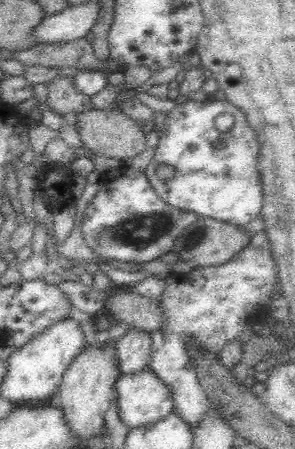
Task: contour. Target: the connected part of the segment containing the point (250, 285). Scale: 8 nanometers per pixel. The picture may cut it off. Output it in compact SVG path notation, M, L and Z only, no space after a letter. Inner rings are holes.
M264 230L257 232L239 253L235 254L226 264L222 266L208 266L208 268L194 268L187 274L175 275L171 272L165 280L165 289L161 296L160 313L162 313L162 326L158 330L148 331L152 344L150 344L150 362L148 368L152 373L170 387L172 393L172 413L182 418L192 430L196 428L200 421L203 421L208 411L214 410L211 400L207 397L205 390L200 386L197 372L193 365L192 355L187 351L182 341L178 338L180 335L189 334L192 336L196 349L210 351L219 356L226 343L238 338L238 335L248 325L250 316L255 314L261 305L267 305L271 299L276 287L276 270L278 266L272 259L270 253L270 241L266 237Z

